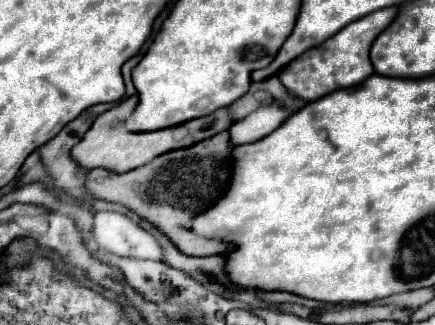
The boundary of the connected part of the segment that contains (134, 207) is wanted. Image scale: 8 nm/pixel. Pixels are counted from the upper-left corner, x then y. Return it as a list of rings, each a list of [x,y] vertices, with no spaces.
[[[220,132],[190,148],[166,152],[154,158],[152,162],[148,162],[148,166],[134,168],[124,174],[114,174],[102,168],[94,168],[86,176],[86,192],[92,194],[94,198],[100,198],[106,202],[118,202],[128,210],[136,212],[142,220],[154,224],[160,232],[164,232],[176,244],[176,248],[182,248],[182,252],[190,256],[224,254],[232,250],[230,244],[216,242],[216,240],[196,240],[196,238],[190,240],[192,232],[186,224],[196,214],[208,210],[214,204],[214,200],[222,196],[222,190],[228,184],[230,168],[232,168],[230,152],[232,152],[232,146],[228,142],[228,132]]]

